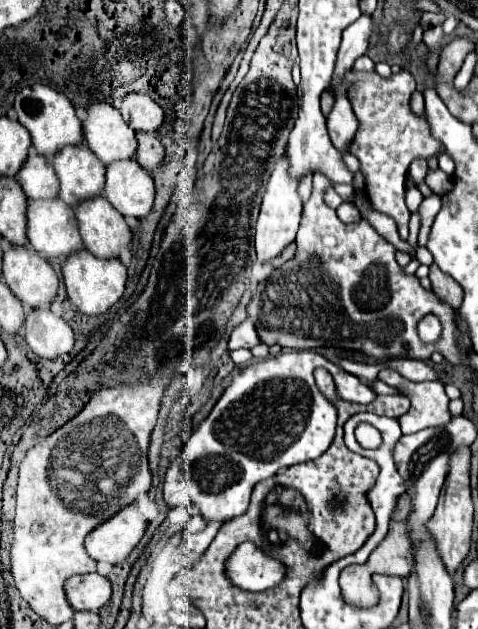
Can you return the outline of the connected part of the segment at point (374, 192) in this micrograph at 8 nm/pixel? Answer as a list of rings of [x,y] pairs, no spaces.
[[[352,70],[348,72],[346,80],[350,84],[350,102],[360,122],[350,152],[362,164],[360,170],[366,176],[370,204],[374,204],[374,210],[394,218],[400,236],[406,240],[410,210],[404,204],[404,180],[408,166],[416,156],[428,158],[432,154],[438,154],[442,150],[442,142],[432,136],[426,116],[418,116],[410,108],[410,96],[416,90],[416,82],[408,70],[400,70],[388,80],[380,78],[376,72],[358,74]]]

